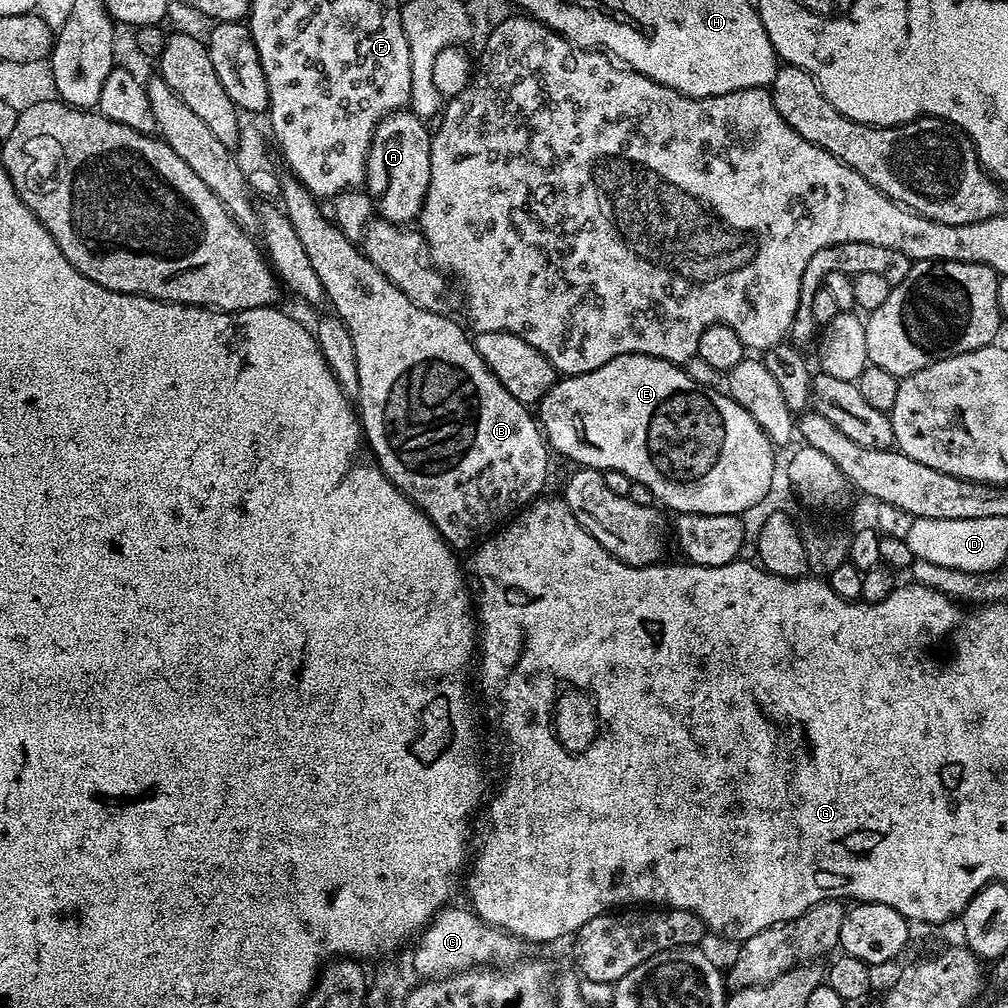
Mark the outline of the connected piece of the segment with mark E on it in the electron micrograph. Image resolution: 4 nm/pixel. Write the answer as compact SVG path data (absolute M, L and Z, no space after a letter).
M622 354L618 358L610 358L606 366L598 366L598 370L590 370L586 374L577 376L564 376L557 379L554 386L538 405L538 423L543 431L544 439L551 451L568 460L573 460L573 465L582 468L595 468L601 472L606 470L622 470L626 478L632 482L640 482L647 487L665 509L673 508L673 513L696 512L699 516L710 514L730 514L740 516L751 510L755 504L760 504L768 496L772 488L772 479L776 476L776 452L777 449L772 439L765 434L762 426L751 417L737 401L731 399L727 391L719 388L707 388L699 385L690 378L690 374L679 364L671 364L662 358L654 358L646 354Z

